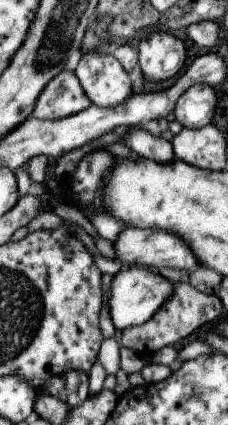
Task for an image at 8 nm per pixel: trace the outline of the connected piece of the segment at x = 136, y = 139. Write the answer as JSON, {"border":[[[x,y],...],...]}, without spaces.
{"border":[[[127,129],[120,142],[135,151],[138,157],[153,159],[157,163],[171,163],[174,160],[171,142],[161,136],[156,137],[143,129]]]}

